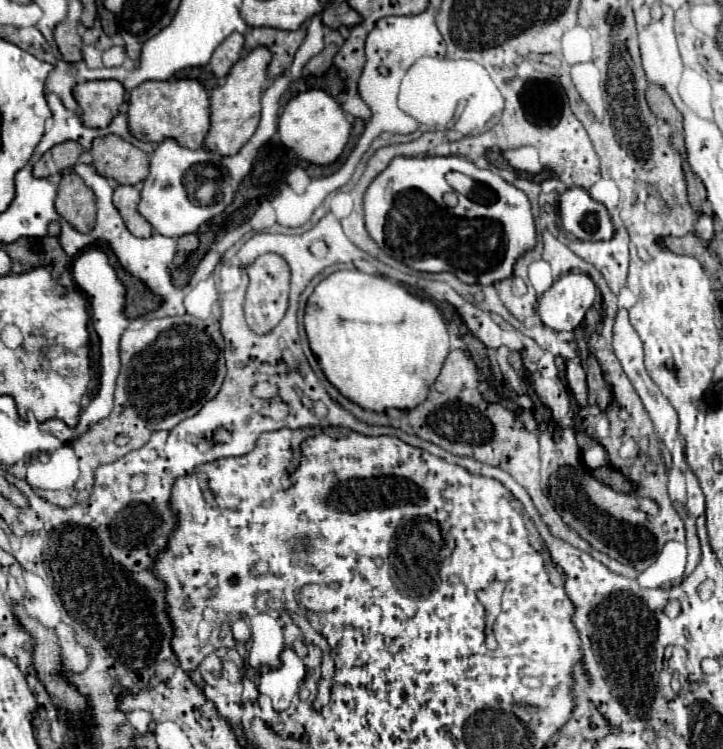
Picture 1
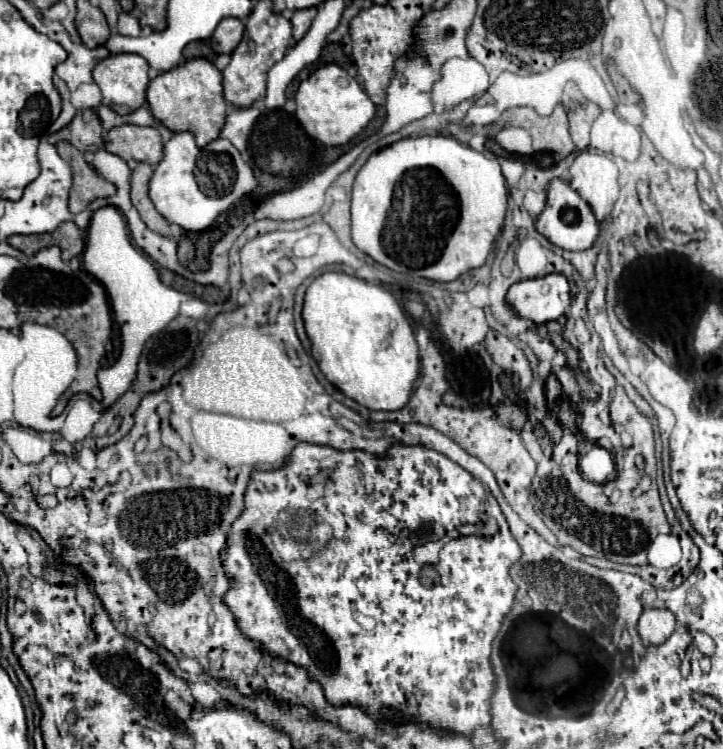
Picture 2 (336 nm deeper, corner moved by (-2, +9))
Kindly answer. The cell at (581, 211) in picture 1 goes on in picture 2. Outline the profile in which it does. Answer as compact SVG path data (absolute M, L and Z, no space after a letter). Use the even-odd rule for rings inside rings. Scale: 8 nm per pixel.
M554 178L548 186L546 208L534 222L534 228L562 250L586 250L594 244L600 232L600 224L596 222L590 206L576 194L576 190L572 190L572 186L566 180L558 180L558 178Z

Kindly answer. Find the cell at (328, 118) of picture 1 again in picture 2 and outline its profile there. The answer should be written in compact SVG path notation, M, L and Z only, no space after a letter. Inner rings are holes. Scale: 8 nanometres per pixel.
M326 64L318 68L308 80L300 84L294 100L296 118L300 120L304 130L326 146L340 146L350 142L356 134L362 132L362 128L366 128L366 124L376 114L374 102L362 90L358 80L338 64Z

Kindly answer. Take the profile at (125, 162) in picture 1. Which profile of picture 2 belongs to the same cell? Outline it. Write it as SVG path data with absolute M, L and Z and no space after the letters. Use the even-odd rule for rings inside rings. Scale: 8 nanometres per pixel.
M122 124L112 128L106 138L104 146L108 152L124 158L124 160L138 160L156 166L162 160L164 142L160 132L152 126L136 126L136 124Z

